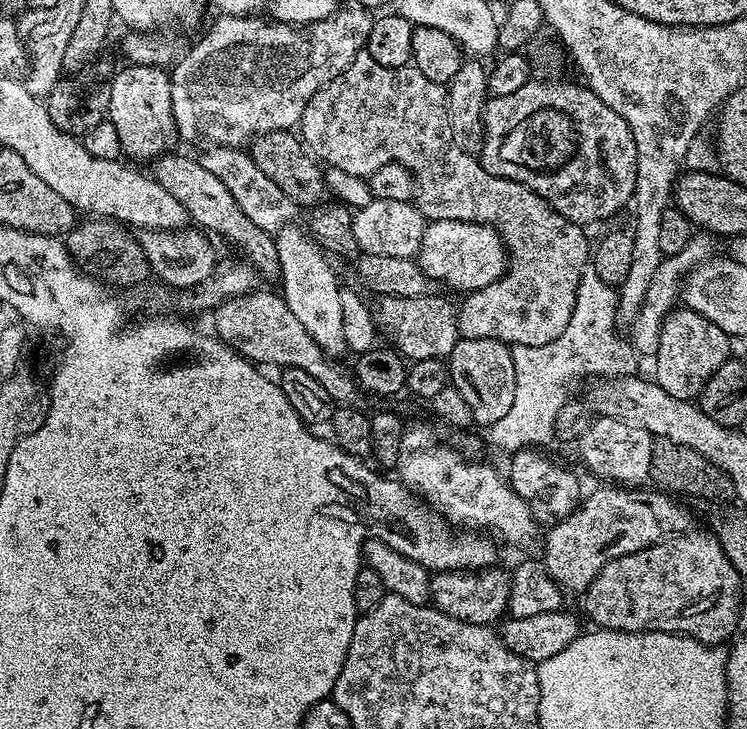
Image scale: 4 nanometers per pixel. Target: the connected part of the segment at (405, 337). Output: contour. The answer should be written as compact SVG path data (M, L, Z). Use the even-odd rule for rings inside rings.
M440 294L418 298L382 296L379 297L378 303L380 305L375 305L374 316L383 335L385 332L393 340L389 341L400 355L409 361L447 358L454 350L454 346L462 339L456 325L457 309L450 301L443 300Z

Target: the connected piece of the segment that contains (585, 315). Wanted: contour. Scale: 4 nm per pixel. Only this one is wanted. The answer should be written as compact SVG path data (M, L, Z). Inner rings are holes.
M593 270L585 271L578 294L574 302L574 312L570 314L570 322L566 322L566 330L554 338L554 342L546 342L546 346L518 346L511 345L512 357L514 358L514 402L510 410L498 422L494 422L487 429L489 440L497 444L505 454L520 451L529 446L548 446L553 443L556 431L554 422L558 418L558 410L568 403L568 379L571 376L580 376L583 372L596 372L601 377L611 376L617 371L620 364L620 342L616 338L615 328L618 328L614 313L618 308L618 292L615 287L602 282L598 274Z

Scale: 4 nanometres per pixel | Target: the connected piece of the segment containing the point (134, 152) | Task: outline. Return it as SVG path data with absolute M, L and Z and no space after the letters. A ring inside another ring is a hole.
M128 64L110 81L107 120L118 130L121 153L132 162L155 162L169 155L178 144L174 106L170 102L171 75L159 64Z

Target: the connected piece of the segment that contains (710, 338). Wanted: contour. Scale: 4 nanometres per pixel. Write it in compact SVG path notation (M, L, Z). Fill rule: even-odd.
M683 306L673 308L662 322L658 338L658 350L654 357L656 384L674 398L695 401L714 370L729 360L728 344L730 337L718 330L710 318L702 318L702 314Z

